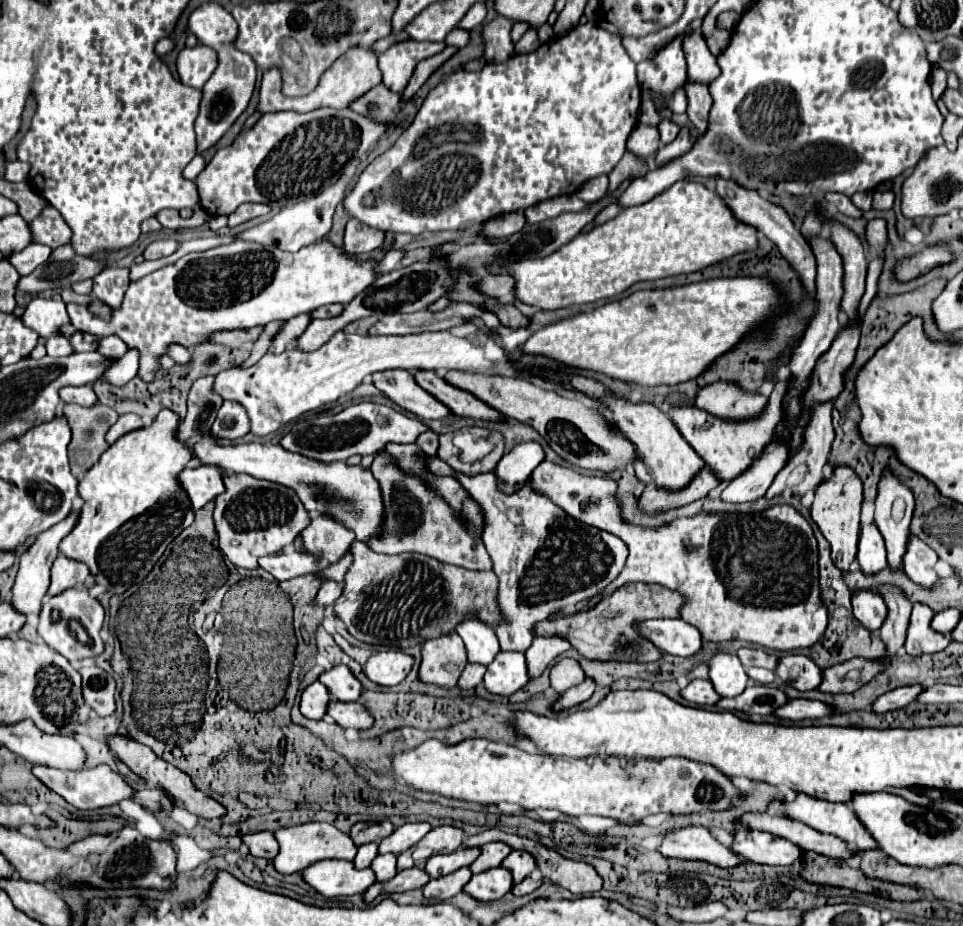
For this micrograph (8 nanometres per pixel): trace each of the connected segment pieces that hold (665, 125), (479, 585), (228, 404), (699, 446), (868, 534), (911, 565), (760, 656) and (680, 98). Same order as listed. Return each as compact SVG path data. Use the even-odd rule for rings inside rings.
M663 119L659 123L659 133L661 133L661 143L667 145L667 143L671 143L675 139L675 135L679 133L679 127L671 119Z
M359 541L351 545L351 551L355 561L345 575L335 613L363 643L407 649L453 633L469 617L477 617L489 627L503 623L497 603L499 579L493 571L469 571L419 553L379 555Z
M223 401L217 419L211 427L211 433L219 439L239 439L247 435L251 429L247 411L241 403L235 401Z
M783 377L777 381L773 393L769 395L767 407L763 413L755 419L745 419L745 421L729 421L729 419L719 419L699 407L669 407L669 417L683 435L683 439L697 451L697 455L719 475L719 479L735 479L735 475L743 473L753 461L759 451L769 443L771 435L775 433L775 423L781 419L781 401L783 393L787 389L789 377Z
M875 523L861 527L857 557L861 561L861 571L867 575L877 573L883 567L887 567L887 551L885 551L883 535Z
M909 535L907 551L903 555L903 569L915 583L931 587L939 579L933 569L933 561L937 559L937 553L925 541L917 535Z
M739 649L737 657L741 659L743 667L763 667L763 669L771 669L775 667L775 661L779 661L779 657L775 653L767 653L763 649Z
M683 87L671 97L671 107L669 107L669 111L671 113L685 113L685 109L687 109L687 99L685 99L685 95L683 95Z

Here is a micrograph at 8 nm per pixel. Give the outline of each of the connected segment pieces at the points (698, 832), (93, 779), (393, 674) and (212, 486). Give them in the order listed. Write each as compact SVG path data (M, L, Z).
M683 827L679 831L667 833L663 837L663 845L659 853L675 859L707 861L725 869L745 863L741 855L731 851L727 845L719 843L705 827Z
M99 765L93 769L83 769L83 771L59 771L51 767L33 767L33 773L41 779L43 785L47 785L51 791L59 793L67 803L71 803L75 809L99 809L99 807L109 807L117 805L123 799L133 799L135 789L129 787L121 775L113 773L107 765Z
M379 651L369 657L363 671L365 675L383 687L399 685L413 667L413 657L401 651Z
M201 465L195 469L183 469L177 477L177 483L189 495L193 509L201 509L203 505L207 505L225 491L219 467Z

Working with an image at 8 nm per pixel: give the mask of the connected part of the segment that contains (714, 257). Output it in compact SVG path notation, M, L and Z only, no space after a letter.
M679 181L671 189L663 191L663 195L657 195L655 199L643 205L623 209L615 219L597 225L587 233L577 235L573 241L569 241L567 245L563 245L561 249L557 249L547 257L513 261L505 263L499 269L487 267L487 273L511 275L515 279L515 293L513 293L515 301L535 305L545 311L553 311L569 305L585 305L595 303L599 299L621 295L625 289L629 289L633 283L639 281L655 281L681 273L701 271L727 257L753 249L757 249L757 231L751 225L737 221L717 193L709 191L705 185L695 181Z

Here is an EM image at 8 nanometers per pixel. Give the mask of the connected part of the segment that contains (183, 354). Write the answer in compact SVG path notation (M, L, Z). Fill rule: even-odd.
M171 347L169 355L171 355L171 359L173 359L175 363L179 363L179 365L185 365L185 363L191 361L191 353L189 353L185 347Z

